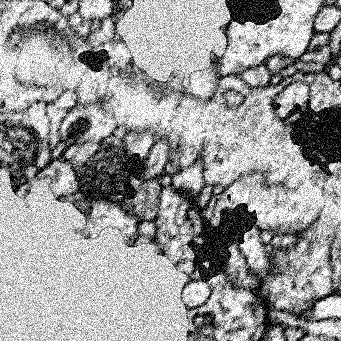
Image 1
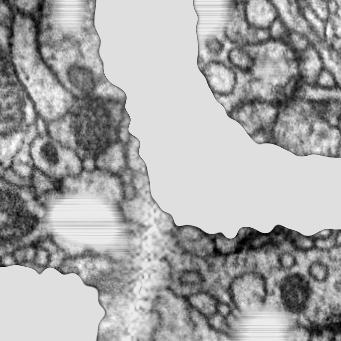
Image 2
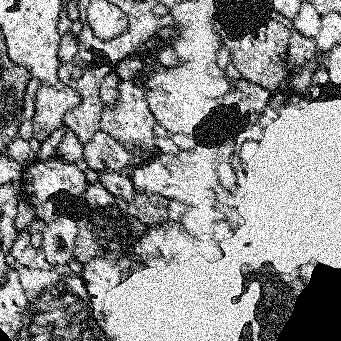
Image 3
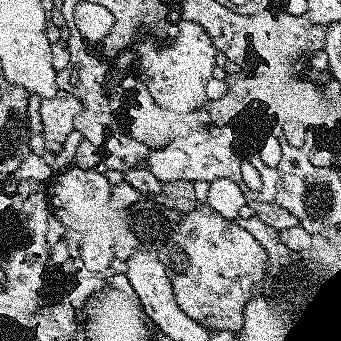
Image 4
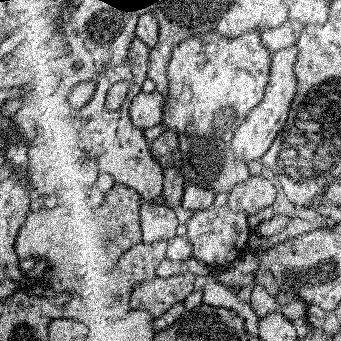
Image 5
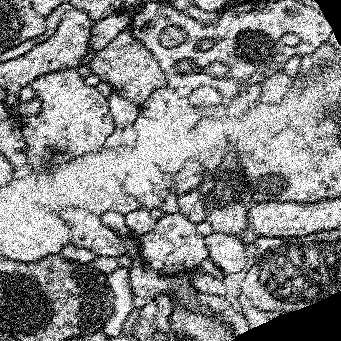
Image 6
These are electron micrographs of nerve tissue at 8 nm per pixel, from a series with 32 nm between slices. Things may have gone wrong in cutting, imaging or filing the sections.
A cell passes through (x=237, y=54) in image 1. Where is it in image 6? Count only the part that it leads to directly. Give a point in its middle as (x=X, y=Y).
(x=19, y=233)

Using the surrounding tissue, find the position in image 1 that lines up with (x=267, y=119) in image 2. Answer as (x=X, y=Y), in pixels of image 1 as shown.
(x=254, y=275)

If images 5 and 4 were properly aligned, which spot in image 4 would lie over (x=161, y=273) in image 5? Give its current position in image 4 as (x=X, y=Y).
(x=74, y=131)

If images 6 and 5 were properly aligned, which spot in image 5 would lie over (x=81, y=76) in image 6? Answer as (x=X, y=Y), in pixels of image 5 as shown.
(x=40, y=211)

